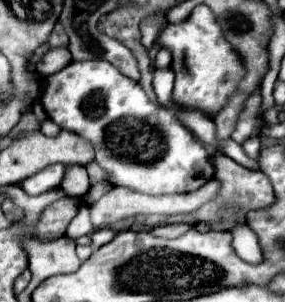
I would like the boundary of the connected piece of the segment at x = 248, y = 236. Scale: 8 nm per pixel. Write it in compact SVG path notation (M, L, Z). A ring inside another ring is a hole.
M235 223L235 225L229 229L229 233L231 233L231 237L233 237L231 245L233 245L235 253L237 253L243 261L253 263L253 265L257 265L257 263L263 261L263 249L261 249L261 245L259 245L259 241L257 241L257 235L253 233L253 229L249 229L247 223Z

